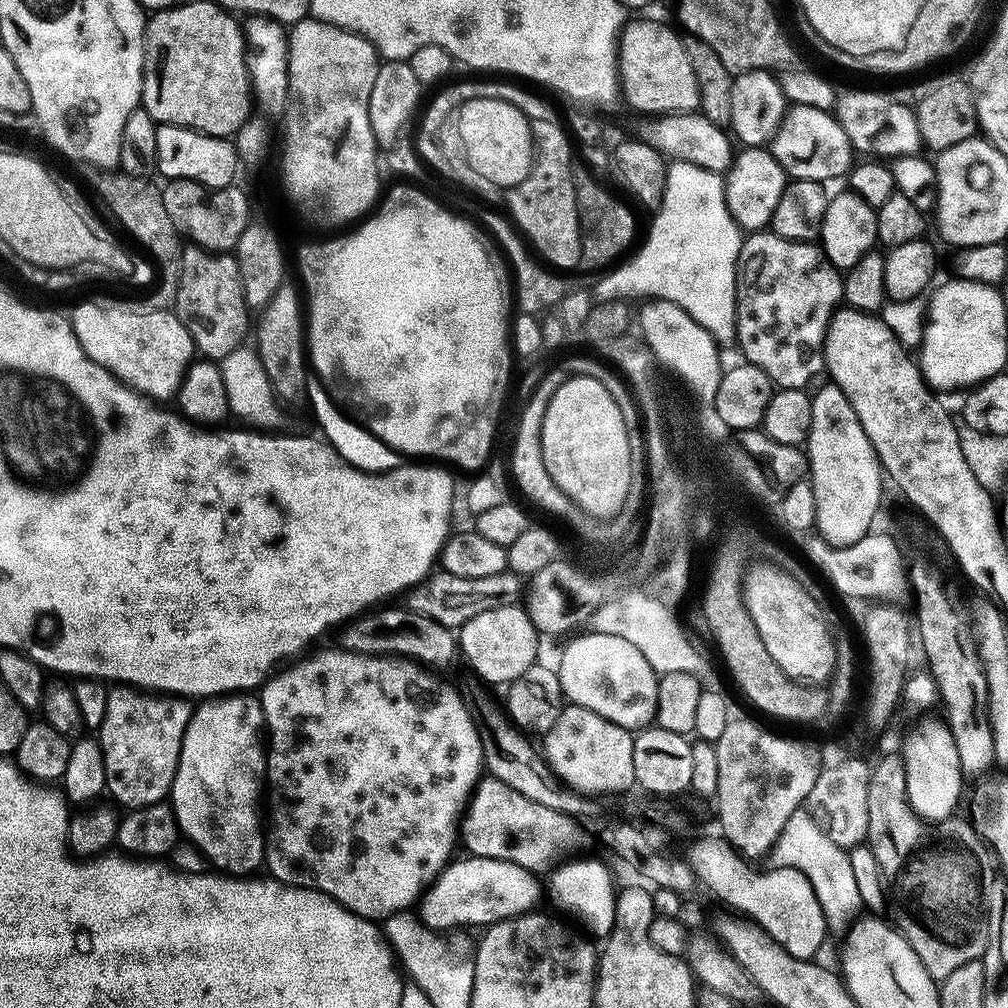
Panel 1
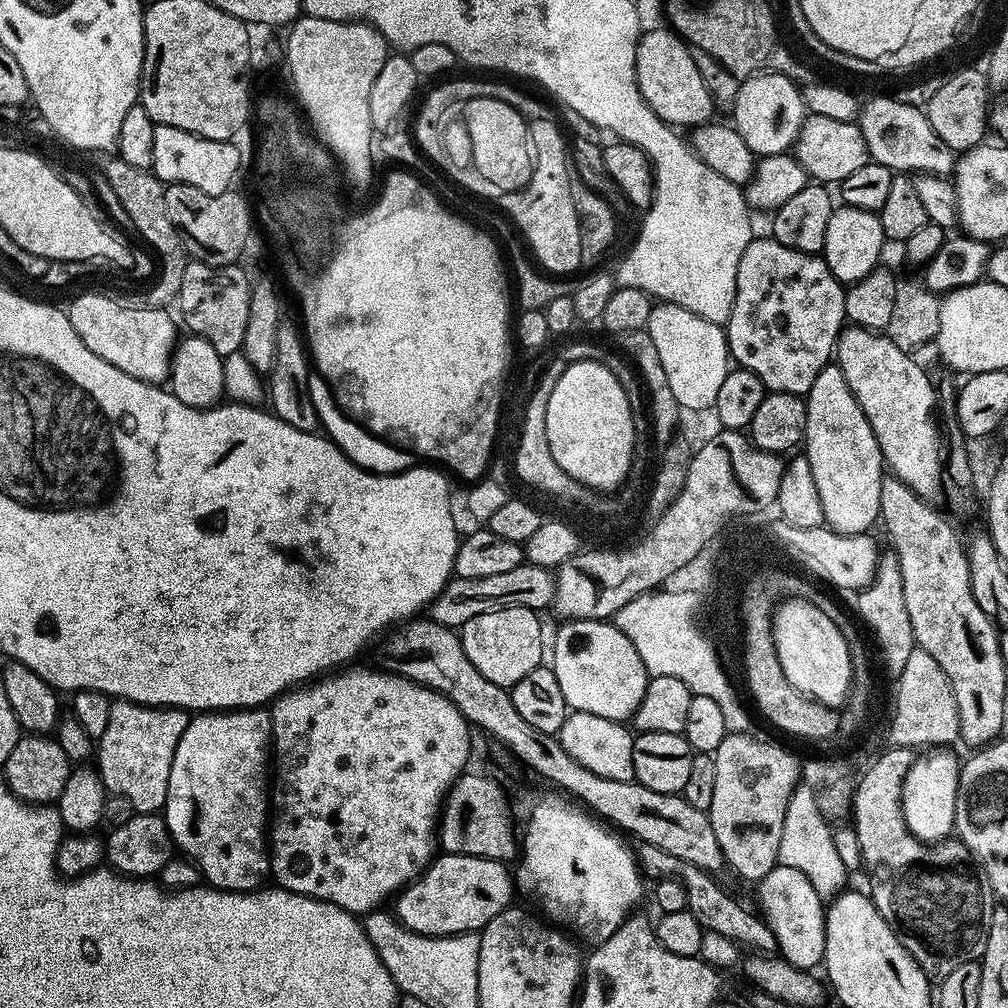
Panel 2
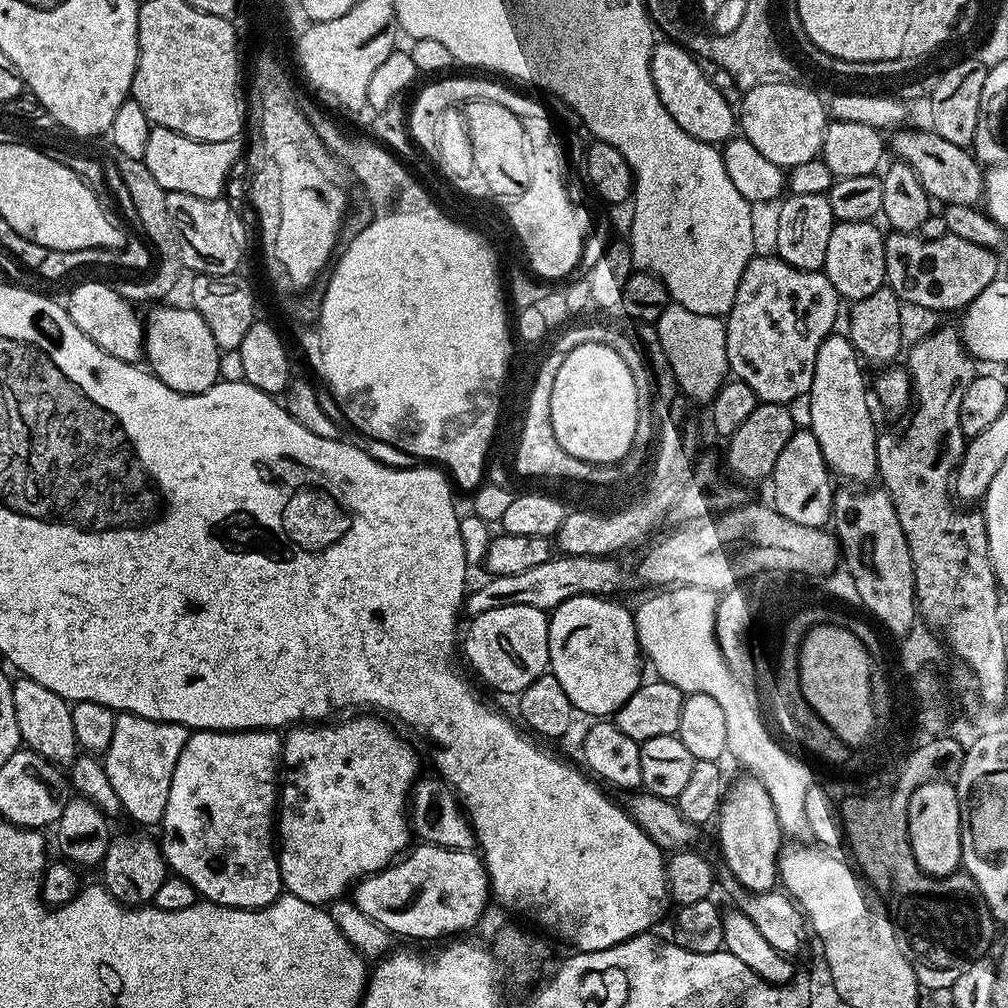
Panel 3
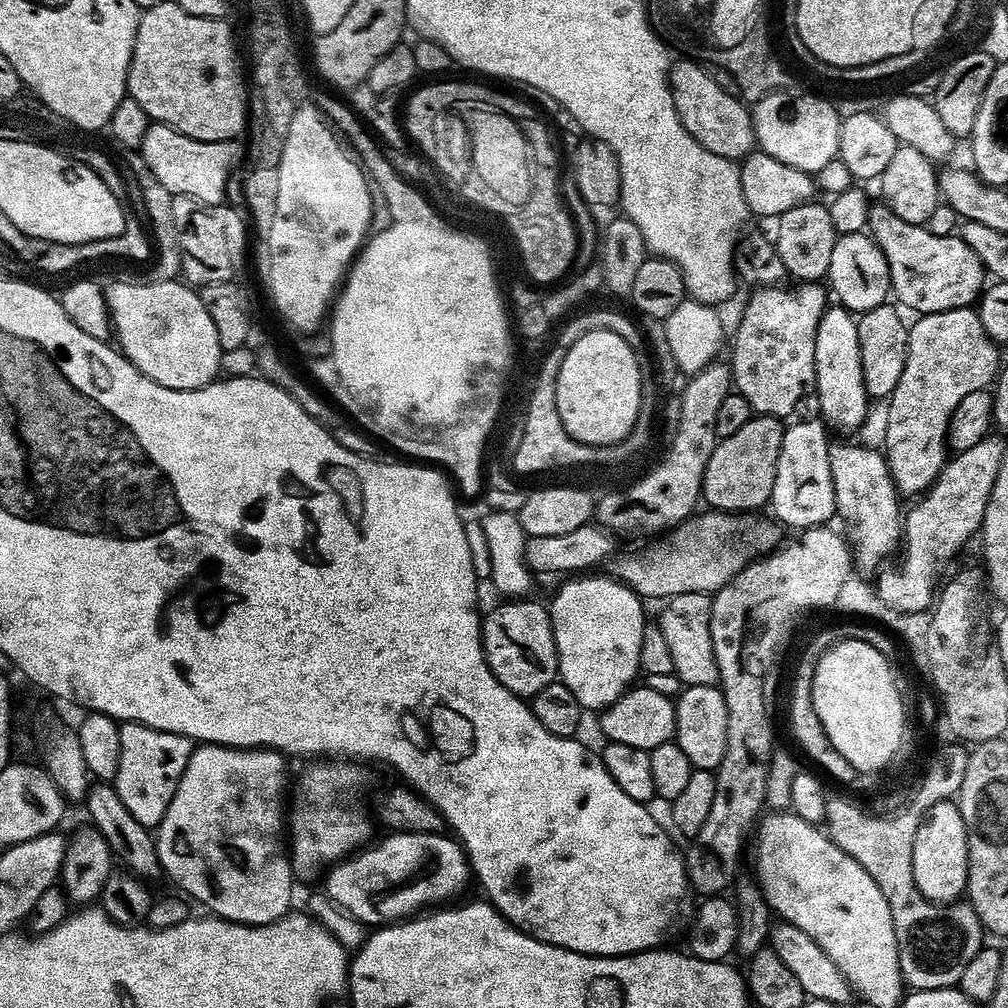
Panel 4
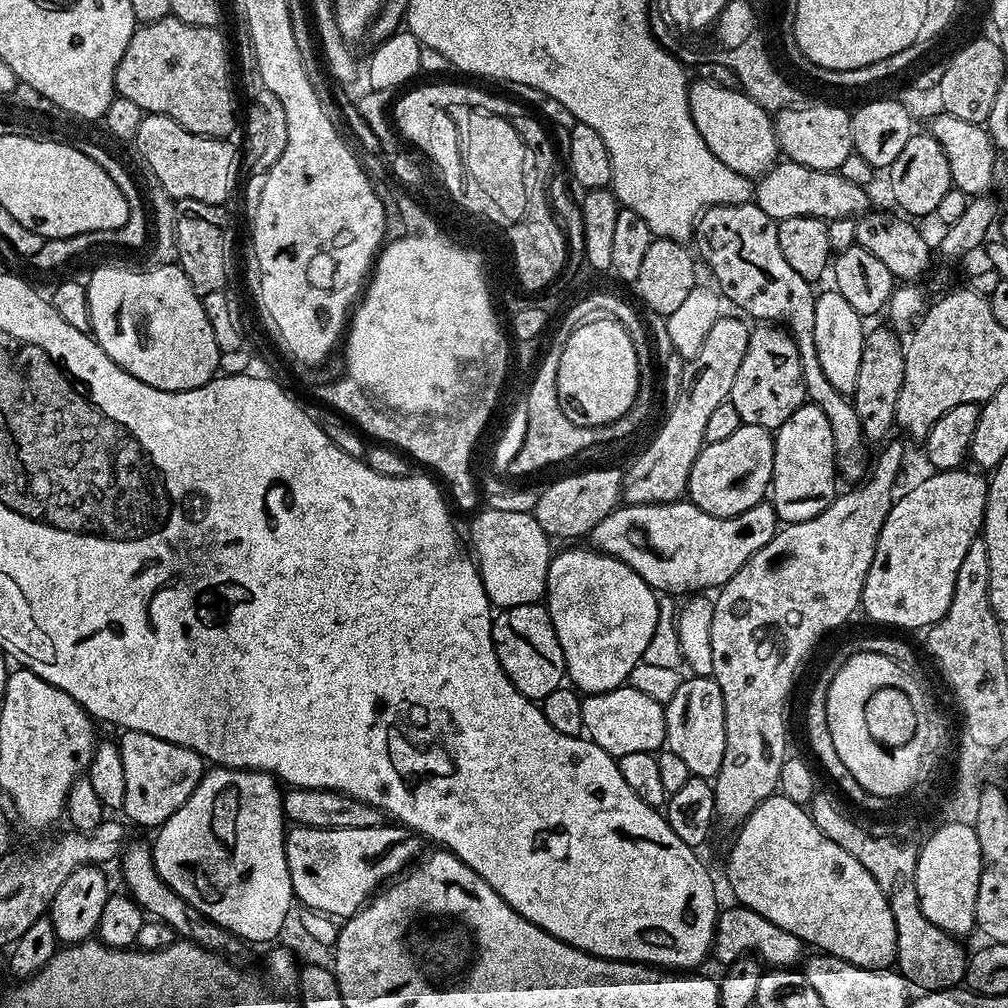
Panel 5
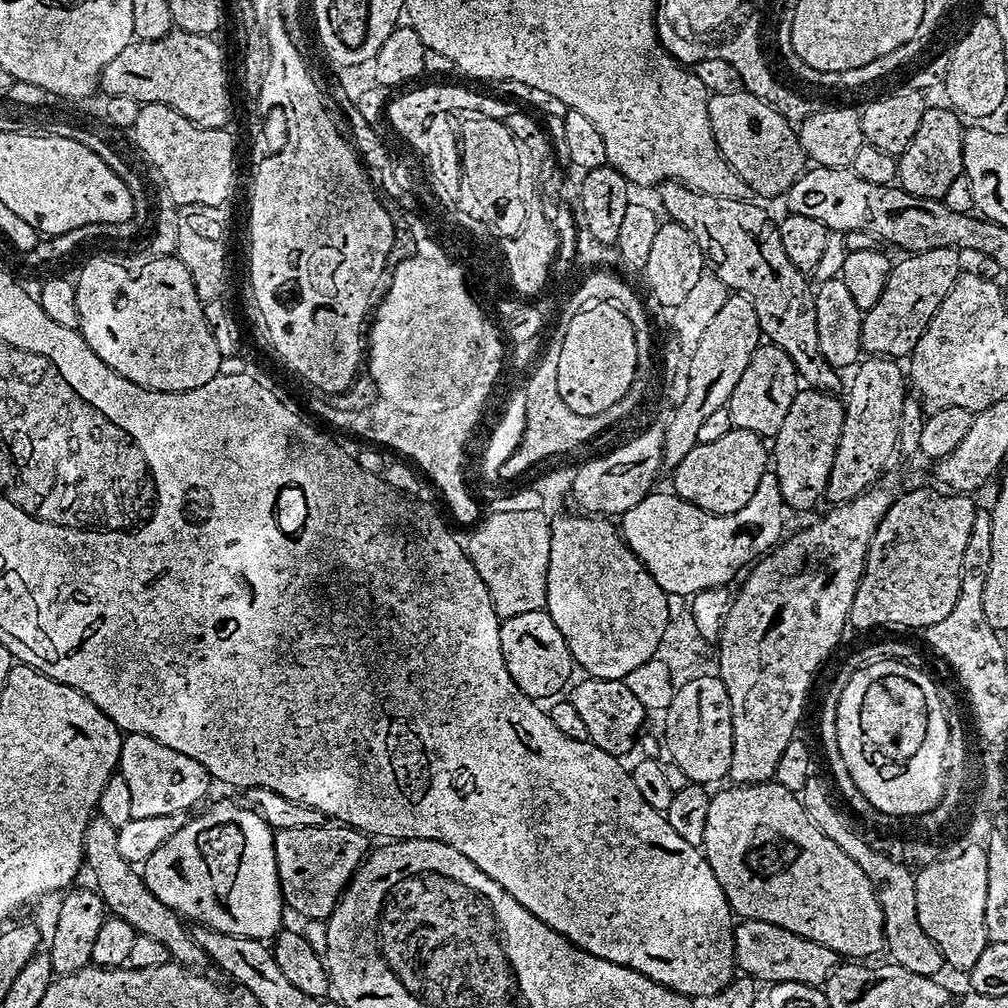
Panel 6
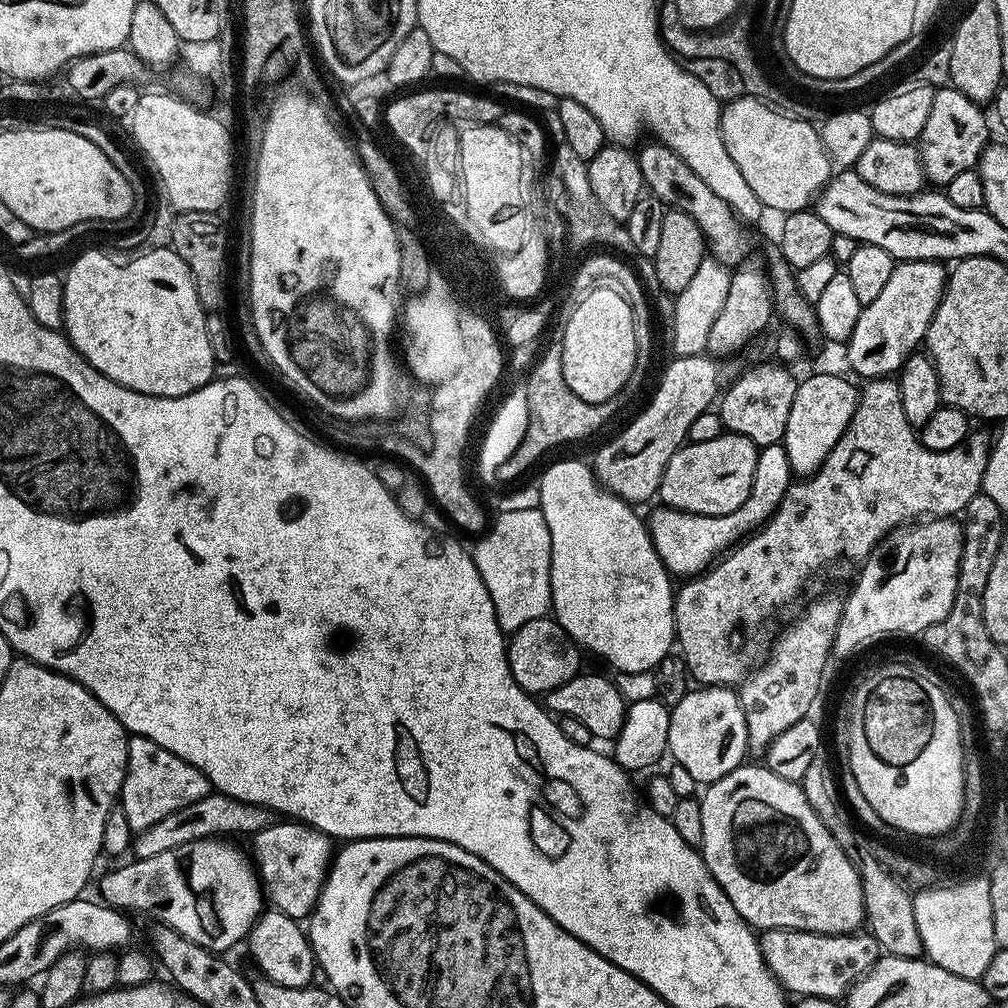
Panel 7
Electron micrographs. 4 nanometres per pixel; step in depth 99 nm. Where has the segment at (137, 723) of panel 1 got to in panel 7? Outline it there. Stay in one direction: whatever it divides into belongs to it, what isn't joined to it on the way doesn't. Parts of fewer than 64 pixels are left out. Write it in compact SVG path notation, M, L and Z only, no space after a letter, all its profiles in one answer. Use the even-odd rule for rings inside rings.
M129 735L128 769L120 787L118 804L123 808L133 833L144 832L154 826L154 822L162 822L166 814L174 814L174 810L182 810L182 806L198 802L198 798L207 796L209 791L208 779L197 768L170 754L170 750L162 750L162 746L158 746L158 742L150 742L150 738Z

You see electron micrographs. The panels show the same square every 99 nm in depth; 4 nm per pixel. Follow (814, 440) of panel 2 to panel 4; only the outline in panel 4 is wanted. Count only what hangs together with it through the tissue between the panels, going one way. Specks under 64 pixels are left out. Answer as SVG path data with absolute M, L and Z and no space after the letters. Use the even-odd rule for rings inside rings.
M843 306L825 307L818 322L818 334L814 346L814 370L816 386L814 397L820 407L819 415L825 425L836 428L856 428L868 416L870 397L864 389L862 378L862 354L858 350L858 330L853 313Z

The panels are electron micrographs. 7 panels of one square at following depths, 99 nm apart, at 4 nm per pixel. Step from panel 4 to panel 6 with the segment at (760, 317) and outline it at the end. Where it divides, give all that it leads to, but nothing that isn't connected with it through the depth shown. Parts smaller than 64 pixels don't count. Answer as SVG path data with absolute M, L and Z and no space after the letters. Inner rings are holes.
M761 343L750 358L750 366L746 366L742 378L738 378L738 386L734 386L734 394L730 394L728 399L726 407L732 427L750 430L765 438L776 437L797 391L798 377L794 362L790 362L790 354L786 354L786 350L774 344Z

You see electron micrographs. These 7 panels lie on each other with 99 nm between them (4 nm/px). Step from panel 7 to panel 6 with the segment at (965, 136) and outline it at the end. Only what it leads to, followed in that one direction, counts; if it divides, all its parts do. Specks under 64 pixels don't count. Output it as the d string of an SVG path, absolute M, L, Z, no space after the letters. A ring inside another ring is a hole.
M925 107L922 122L918 122L918 130L914 133L914 138L910 138L910 146L906 146L904 153L898 157L896 180L899 187L918 198L943 201L946 190L954 183L954 178L964 175L960 142L965 125L951 107L943 107Z

